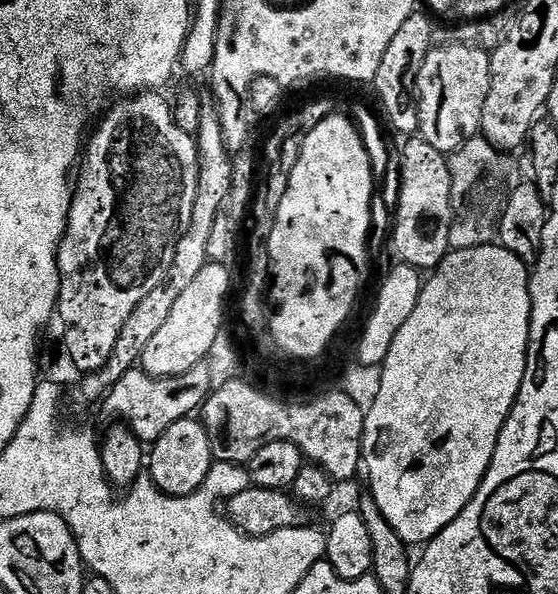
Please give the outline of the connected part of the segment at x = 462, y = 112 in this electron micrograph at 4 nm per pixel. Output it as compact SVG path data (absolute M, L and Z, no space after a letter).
M452 43L449 47L434 47L429 51L417 78L415 96L415 109L421 122L420 138L446 157L459 151L467 141L478 138L492 76L490 52L478 45Z

